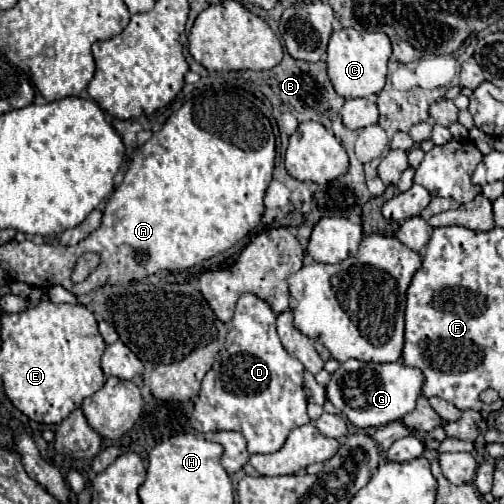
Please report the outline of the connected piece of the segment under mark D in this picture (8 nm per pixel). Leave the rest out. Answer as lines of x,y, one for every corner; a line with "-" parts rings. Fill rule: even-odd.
246,293
238,299
228,339
210,373
216,373
214,391
204,391
202,381
190,417
190,425
196,431
238,431
248,443
248,453
274,453
284,445
294,427
310,423
302,389
304,367
286,353
276,333
276,313
256,295

